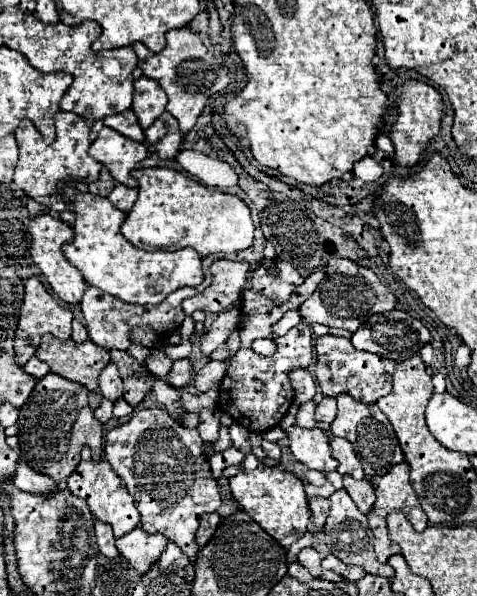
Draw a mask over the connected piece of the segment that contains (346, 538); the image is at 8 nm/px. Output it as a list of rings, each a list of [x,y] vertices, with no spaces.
[[[336,490],[330,496],[330,502],[332,502],[332,508],[330,508],[330,514],[328,514],[328,520],[326,520],[326,526],[324,526],[324,542],[330,546],[330,552],[346,564],[362,566],[368,574],[392,578],[394,576],[392,566],[376,560],[376,556],[374,556],[374,536],[372,536],[372,530],[368,528],[366,516],[354,506],[354,502],[346,494],[346,490]]]

